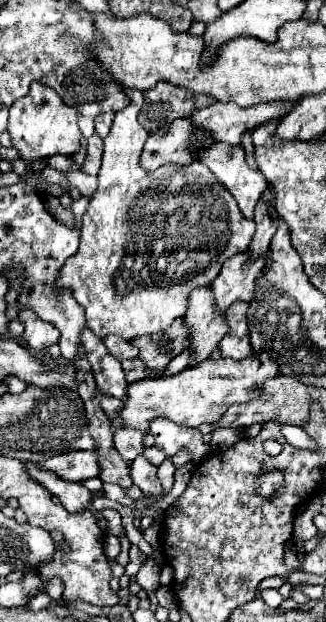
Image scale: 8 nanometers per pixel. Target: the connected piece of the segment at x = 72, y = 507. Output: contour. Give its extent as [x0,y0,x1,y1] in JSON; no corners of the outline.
[25,463,93,513]

